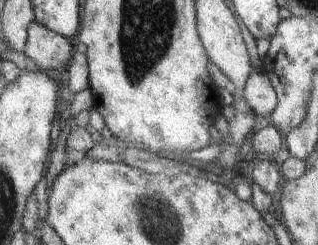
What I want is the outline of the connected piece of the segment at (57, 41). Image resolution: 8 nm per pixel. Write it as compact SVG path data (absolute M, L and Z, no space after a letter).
M35 20L27 30L23 54L39 70L59 70L70 62L73 47L70 40L48 30Z

